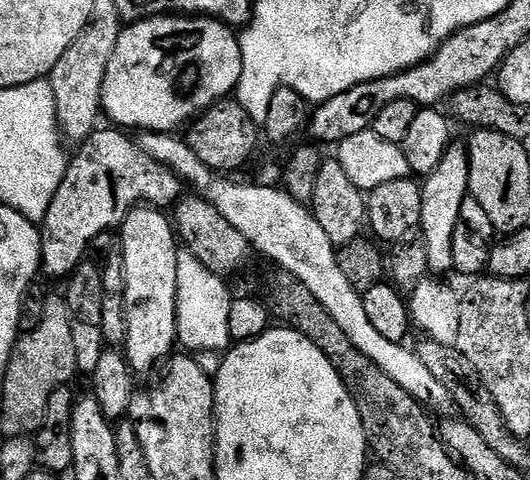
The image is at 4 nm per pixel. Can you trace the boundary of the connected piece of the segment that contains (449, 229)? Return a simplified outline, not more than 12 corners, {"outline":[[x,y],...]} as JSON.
{"outline":[[450,144],[424,175],[419,229],[434,275],[453,270],[451,240],[469,197],[469,152]]}

